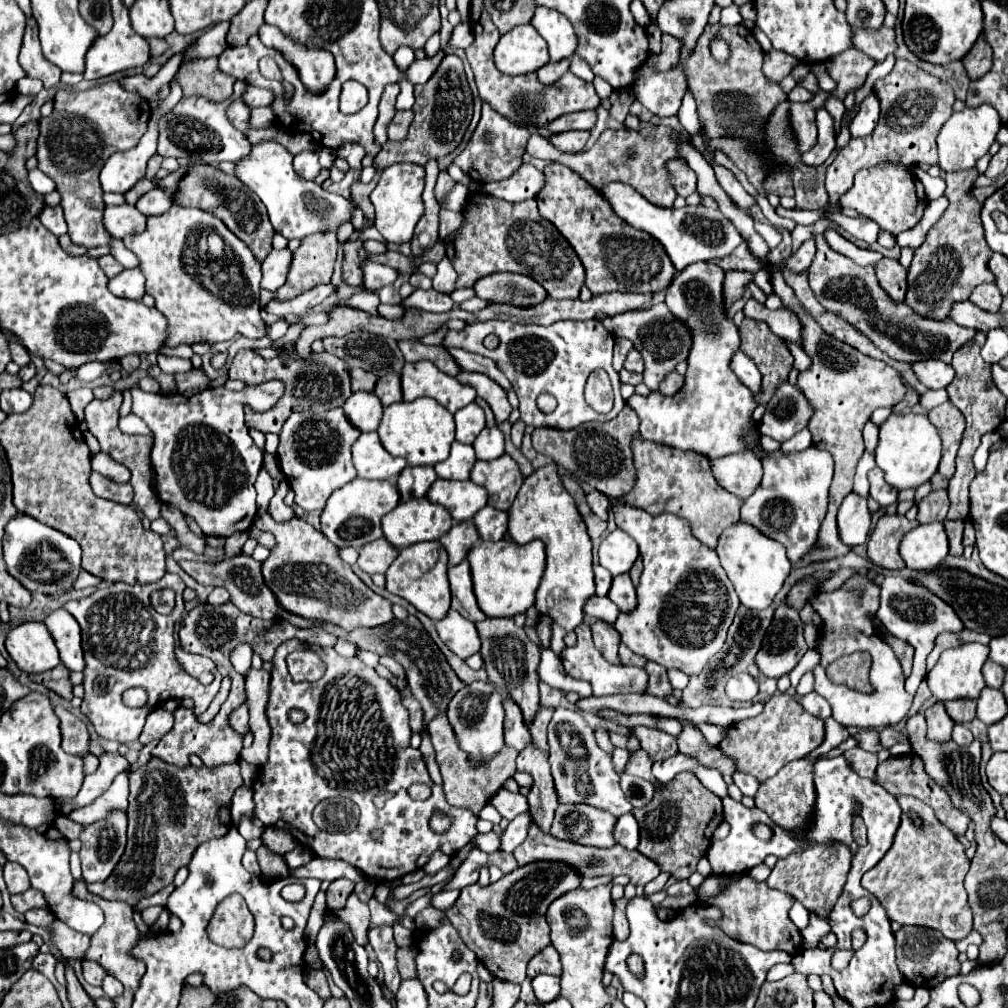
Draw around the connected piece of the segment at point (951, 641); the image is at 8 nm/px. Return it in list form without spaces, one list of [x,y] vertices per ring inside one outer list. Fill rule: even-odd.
[[[963,629],[959,633],[941,633],[937,639],[935,639],[935,649],[929,653],[927,657],[927,671],[937,663],[939,655],[945,651],[945,649],[951,649],[951,647],[959,647],[961,643],[967,643],[967,641],[981,641],[981,643],[989,643],[989,637],[987,635],[979,635],[979,633],[973,633],[969,629]]]

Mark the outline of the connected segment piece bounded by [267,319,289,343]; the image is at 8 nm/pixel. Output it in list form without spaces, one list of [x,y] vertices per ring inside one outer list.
[[[281,319],[281,321],[277,321],[277,323],[273,323],[271,327],[268,328],[267,335],[274,342],[279,341],[283,335],[285,335],[285,331],[287,331],[287,327],[289,327],[289,323],[285,321],[285,319]]]

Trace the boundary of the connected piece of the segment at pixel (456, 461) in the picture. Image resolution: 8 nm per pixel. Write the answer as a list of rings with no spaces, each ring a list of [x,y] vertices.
[[[453,443],[451,445],[451,455],[437,463],[433,469],[435,473],[441,477],[441,479],[469,479],[469,471],[471,467],[475,465],[477,457],[475,457],[475,451],[471,445],[465,445],[465,443]]]

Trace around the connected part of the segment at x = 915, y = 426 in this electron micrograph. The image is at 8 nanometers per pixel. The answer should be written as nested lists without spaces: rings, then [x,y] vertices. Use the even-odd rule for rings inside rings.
[[[891,413],[887,421],[879,427],[879,443],[875,453],[877,467],[885,471],[887,483],[901,491],[909,487],[919,487],[933,477],[941,459],[941,439],[925,413]]]

